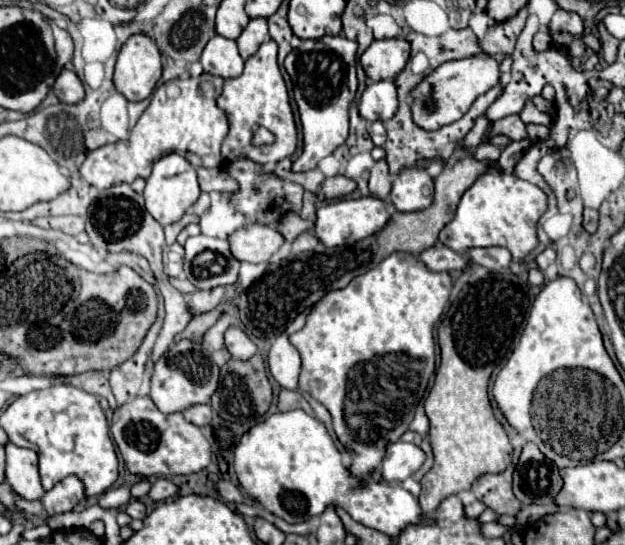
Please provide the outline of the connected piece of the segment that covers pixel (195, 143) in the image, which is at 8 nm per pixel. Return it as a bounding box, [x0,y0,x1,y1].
[80,73,228,189]

